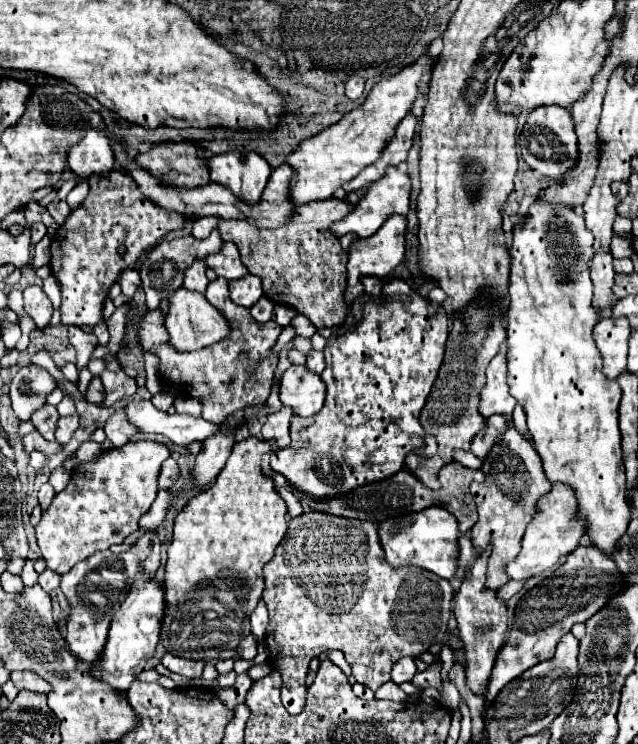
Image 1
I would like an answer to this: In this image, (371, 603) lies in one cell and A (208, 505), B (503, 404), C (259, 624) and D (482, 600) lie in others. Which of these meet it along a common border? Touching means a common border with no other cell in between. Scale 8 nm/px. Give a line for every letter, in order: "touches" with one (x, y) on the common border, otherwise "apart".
A: touches (271, 560)
B: apart
C: touches (268, 617)
D: touches (451, 604)

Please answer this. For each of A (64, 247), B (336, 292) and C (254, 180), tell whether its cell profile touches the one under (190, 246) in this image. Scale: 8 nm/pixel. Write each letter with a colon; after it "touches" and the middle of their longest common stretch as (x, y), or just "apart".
A: touches (154, 245)
B: touches (219, 235)
C: apart

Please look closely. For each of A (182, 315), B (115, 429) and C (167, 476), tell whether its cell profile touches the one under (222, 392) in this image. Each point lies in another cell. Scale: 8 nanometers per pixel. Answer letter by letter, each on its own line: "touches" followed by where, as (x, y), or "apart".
A: touches (209, 344)
B: apart
C: apart

